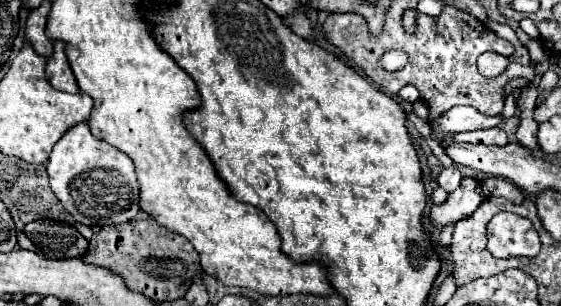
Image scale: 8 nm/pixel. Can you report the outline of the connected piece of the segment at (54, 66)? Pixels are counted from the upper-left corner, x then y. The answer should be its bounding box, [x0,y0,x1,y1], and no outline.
[46,42,78,92]

